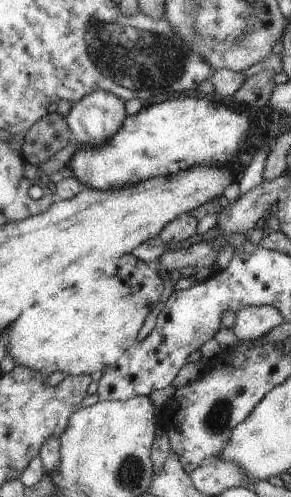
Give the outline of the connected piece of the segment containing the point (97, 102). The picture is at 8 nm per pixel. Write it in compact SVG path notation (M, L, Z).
M104 90L86 94L74 103L65 121L79 147L98 147L106 143L126 117L124 102Z

